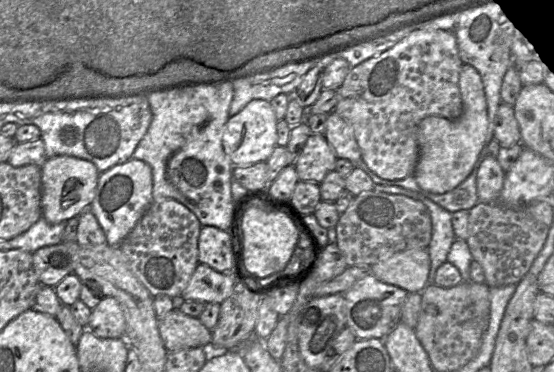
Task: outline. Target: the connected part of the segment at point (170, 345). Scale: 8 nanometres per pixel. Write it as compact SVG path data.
M178 308L159 317L158 328L168 352L203 347L212 339L212 331L198 317L186 315Z

